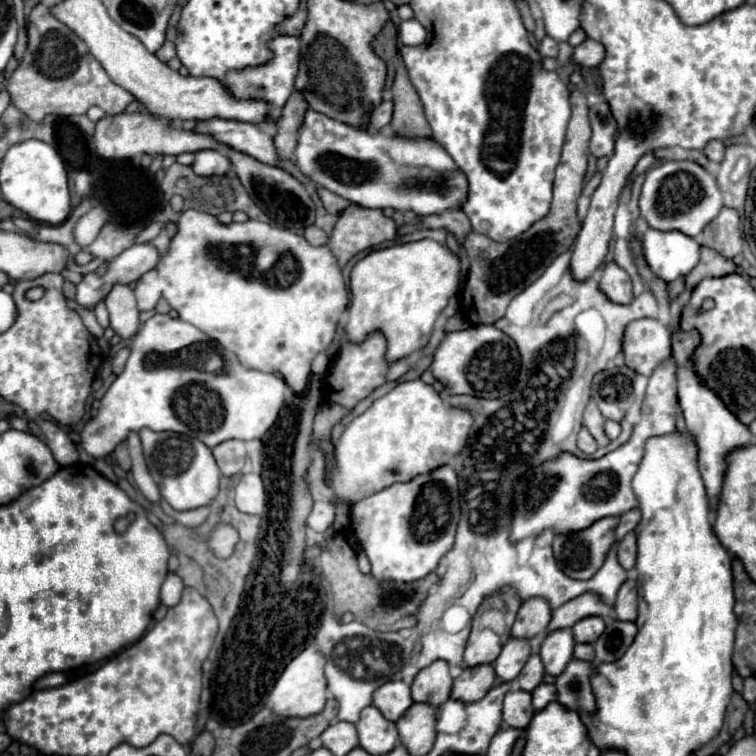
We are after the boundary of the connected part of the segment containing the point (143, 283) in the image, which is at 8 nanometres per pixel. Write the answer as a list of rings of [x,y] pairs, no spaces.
[[[148,271],[146,275],[142,275],[136,281],[134,293],[136,293],[136,299],[138,299],[138,309],[140,311],[154,309],[158,299],[160,299],[160,289],[156,285],[156,271]]]

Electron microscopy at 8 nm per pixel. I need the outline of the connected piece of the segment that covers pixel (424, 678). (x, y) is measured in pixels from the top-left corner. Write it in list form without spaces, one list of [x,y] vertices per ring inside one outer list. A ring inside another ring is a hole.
[[[438,659],[424,667],[412,683],[412,699],[418,703],[430,703],[434,707],[450,699],[454,679],[450,677],[450,667],[446,661]]]

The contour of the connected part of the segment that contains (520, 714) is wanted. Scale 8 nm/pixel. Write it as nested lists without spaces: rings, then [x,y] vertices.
[[[508,691],[504,697],[504,711],[502,719],[508,727],[524,729],[530,723],[530,717],[534,717],[532,707],[532,693],[528,691]]]

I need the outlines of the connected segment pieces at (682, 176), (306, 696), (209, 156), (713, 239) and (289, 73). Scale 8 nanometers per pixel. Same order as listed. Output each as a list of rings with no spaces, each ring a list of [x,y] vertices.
[[[662,161],[646,173],[640,191],[640,215],[658,231],[682,231],[696,237],[722,209],[722,195],[716,179],[694,161]]]
[[[306,647],[290,665],[284,669],[282,677],[276,681],[272,693],[270,693],[270,707],[274,713],[282,713],[284,717],[308,717],[316,715],[326,705],[326,693],[328,693],[328,681],[324,677],[324,665],[326,657],[316,647]]]
[[[206,149],[194,153],[192,169],[196,175],[224,175],[230,169],[230,161],[222,151]]]
[[[724,207],[720,211],[720,215],[704,229],[702,245],[716,249],[720,255],[724,255],[728,259],[742,253],[744,233],[742,233],[742,223],[740,223],[738,211]]]
[[[278,35],[272,39],[270,49],[274,51],[272,61],[268,61],[266,65],[242,69],[242,71],[230,71],[230,73],[226,73],[224,85],[238,99],[264,99],[274,109],[282,109],[294,91],[294,81],[296,81],[298,65],[300,65],[300,39],[292,37],[292,35]]]

